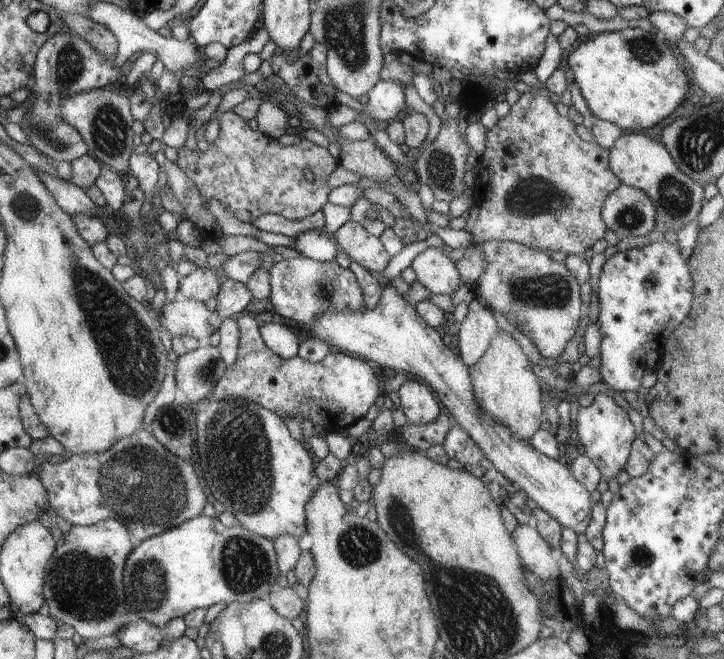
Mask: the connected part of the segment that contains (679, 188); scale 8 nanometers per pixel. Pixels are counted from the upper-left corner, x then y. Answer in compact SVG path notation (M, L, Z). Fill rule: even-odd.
M640 132L623 133L609 149L609 167L620 178L621 184L642 190L656 204L656 230L663 234L678 234L684 224L696 220L705 203L703 187L692 177L686 176L665 144L652 140Z

